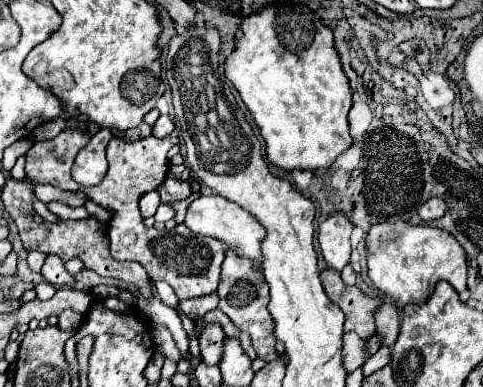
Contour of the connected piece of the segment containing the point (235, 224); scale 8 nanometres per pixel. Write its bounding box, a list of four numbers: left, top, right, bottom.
[184,194,264,266]

